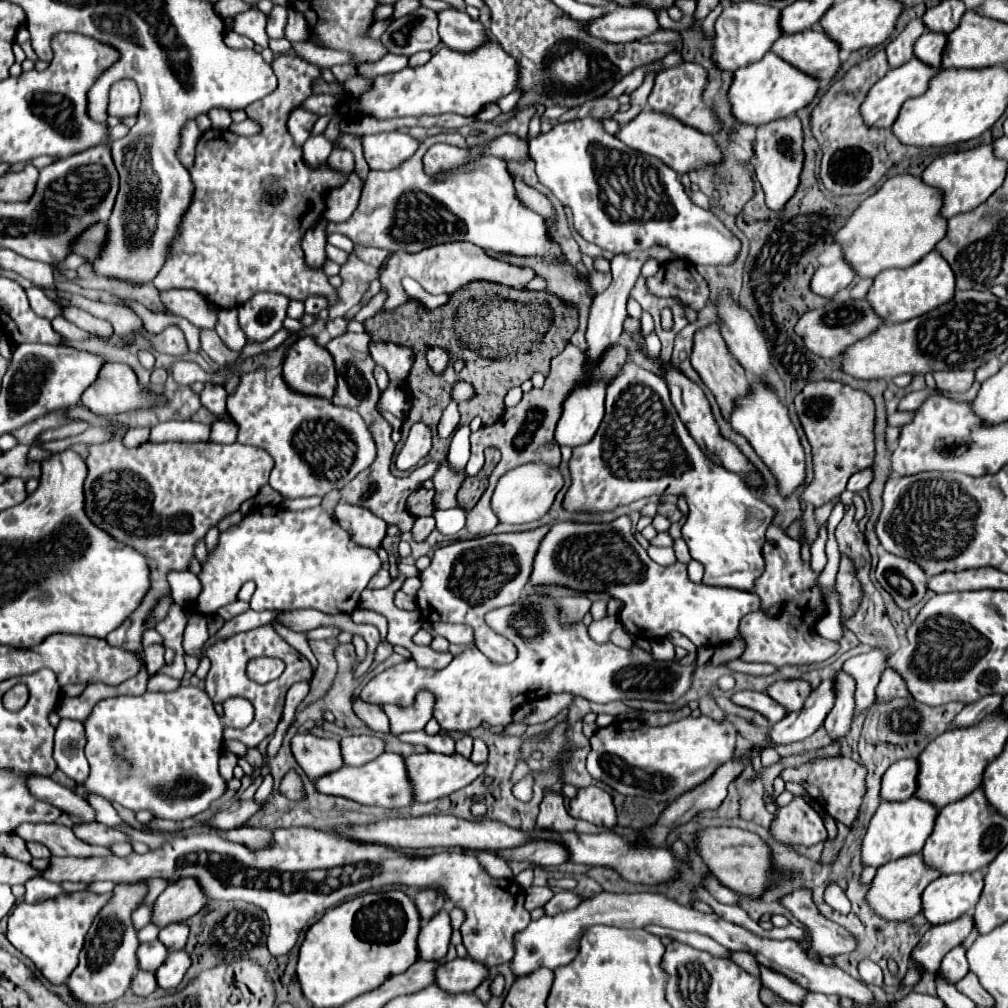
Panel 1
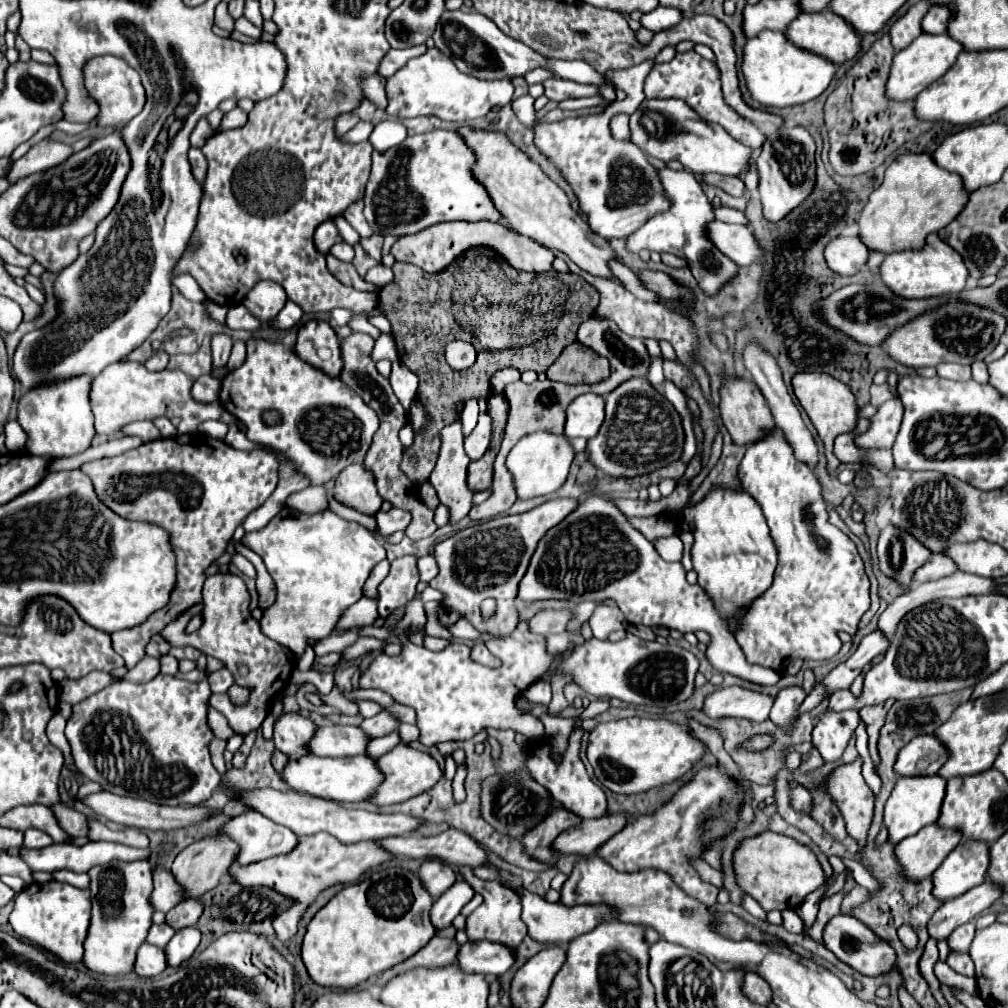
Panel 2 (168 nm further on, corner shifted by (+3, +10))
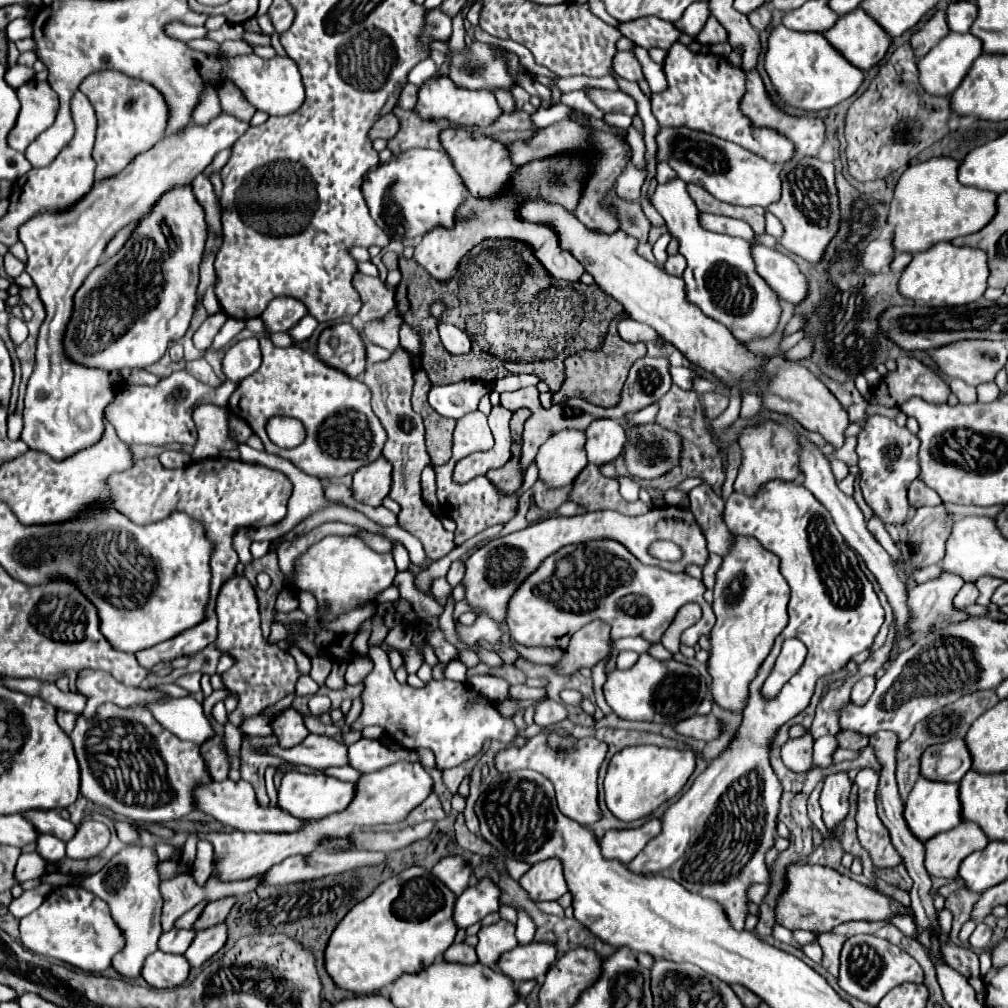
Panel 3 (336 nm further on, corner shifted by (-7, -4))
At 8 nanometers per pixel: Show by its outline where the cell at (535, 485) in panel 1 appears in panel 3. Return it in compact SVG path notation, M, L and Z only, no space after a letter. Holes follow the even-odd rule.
M560 430L556 432L552 438L548 438L536 456L536 464L540 470L540 480L548 482L550 488L560 488L560 486L570 486L574 482L574 478L580 474L580 470L588 464L586 462L586 434L584 430Z

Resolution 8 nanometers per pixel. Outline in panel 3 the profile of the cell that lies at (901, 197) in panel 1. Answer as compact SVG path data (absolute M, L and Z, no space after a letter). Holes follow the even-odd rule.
M930 158L928 162L910 166L898 180L898 186L894 190L894 200L890 204L888 222L894 224L894 248L900 252L924 252L932 248L938 242L950 242L958 236L968 236L978 230L982 230L996 214L996 194L978 190L972 186L964 186L958 180L958 168L960 162L954 158Z

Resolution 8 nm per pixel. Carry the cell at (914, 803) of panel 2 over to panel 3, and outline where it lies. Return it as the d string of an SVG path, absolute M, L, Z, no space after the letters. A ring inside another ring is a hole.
M920 776L918 782L914 784L908 800L906 800L904 818L906 818L906 824L910 826L912 834L926 842L932 836L958 826L962 822L960 812L962 812L962 806L960 806L960 798L958 798L958 784L934 782L934 780L926 780L926 778Z

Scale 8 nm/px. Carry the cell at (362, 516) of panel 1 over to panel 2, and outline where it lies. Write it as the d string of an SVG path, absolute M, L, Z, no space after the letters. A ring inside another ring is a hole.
M362 464L344 468L336 478L332 494L340 504L354 508L366 516L376 516L382 506L382 498L376 492L374 478L368 470L364 470Z

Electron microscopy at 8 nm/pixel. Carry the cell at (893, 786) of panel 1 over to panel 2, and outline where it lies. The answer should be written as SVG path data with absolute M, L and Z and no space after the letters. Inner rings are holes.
M926 734L916 736L898 752L894 772L898 776L934 776L944 762L944 746L932 734Z

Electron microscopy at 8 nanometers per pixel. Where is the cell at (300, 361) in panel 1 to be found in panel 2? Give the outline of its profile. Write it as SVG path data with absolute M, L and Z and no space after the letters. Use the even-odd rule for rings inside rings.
M310 320L298 330L294 352L310 366L338 378L342 370L340 340L332 326L322 320Z

